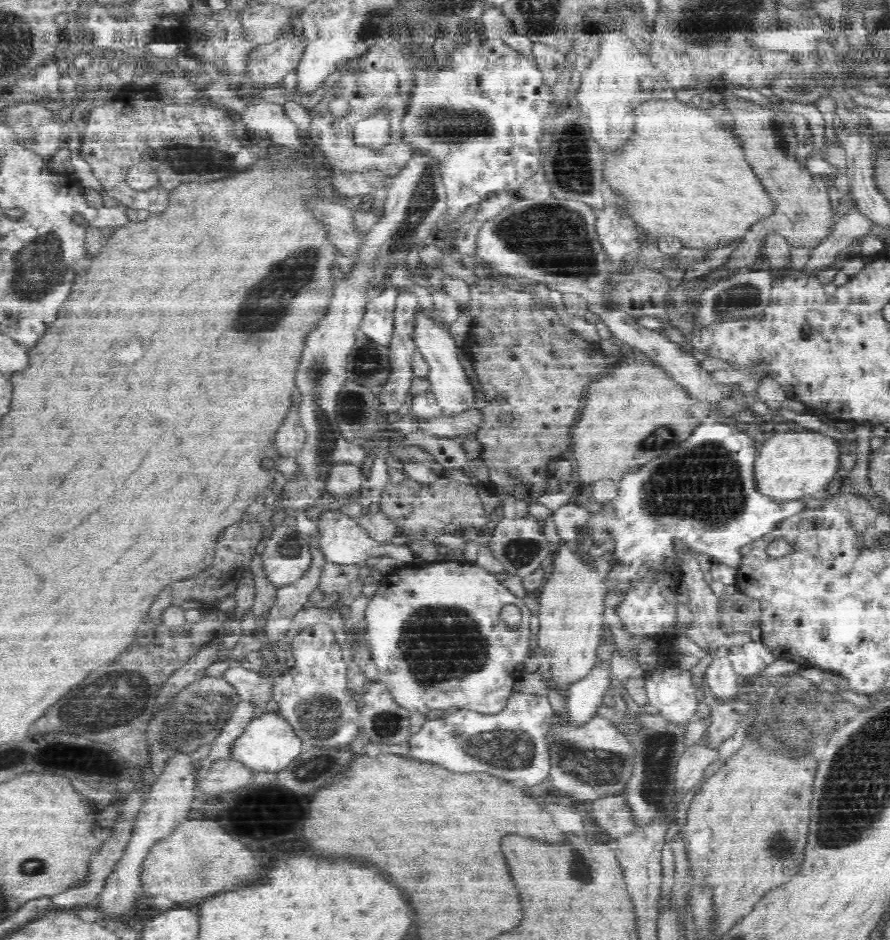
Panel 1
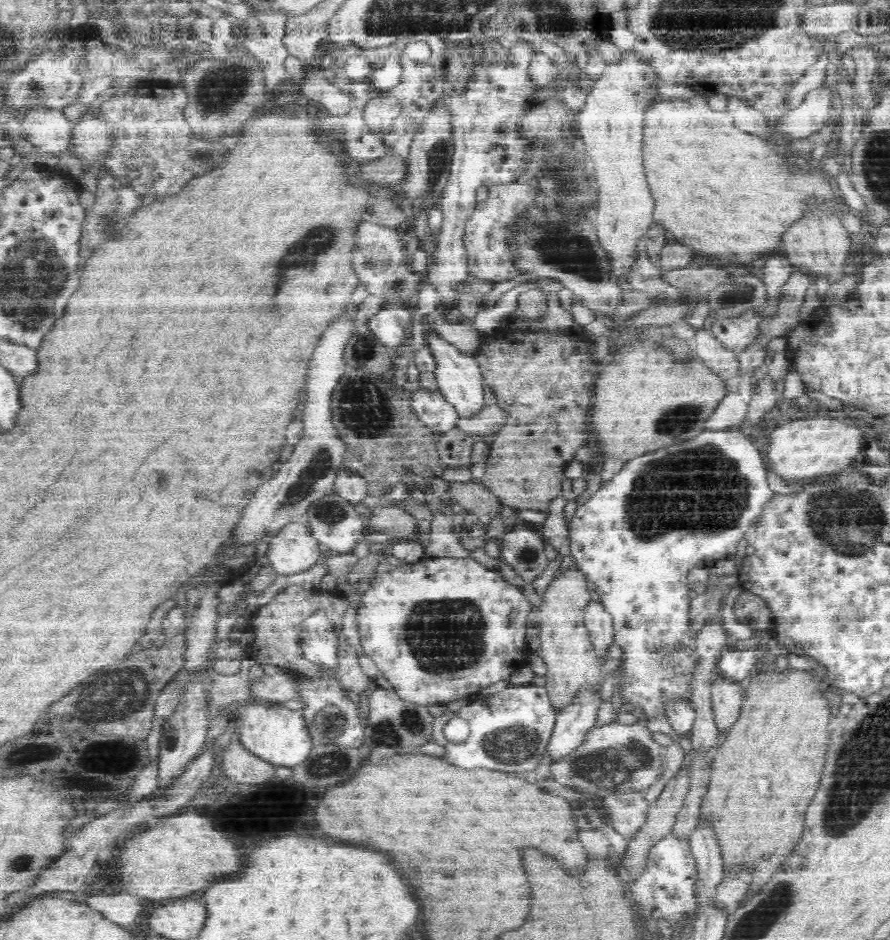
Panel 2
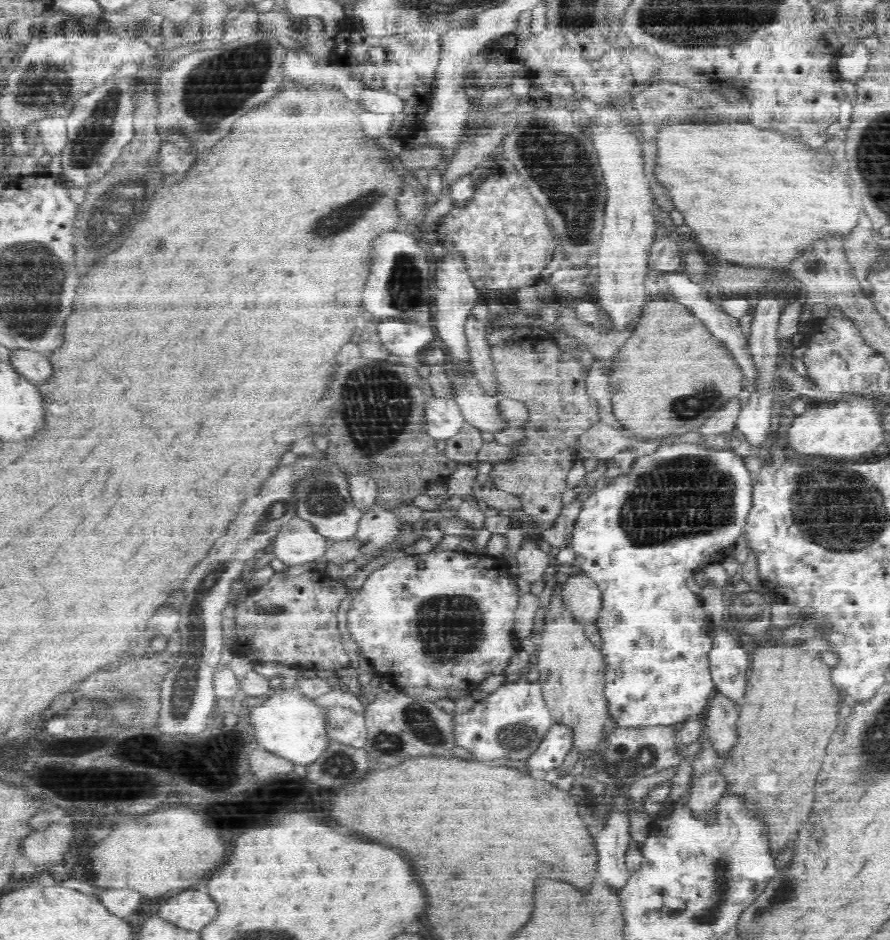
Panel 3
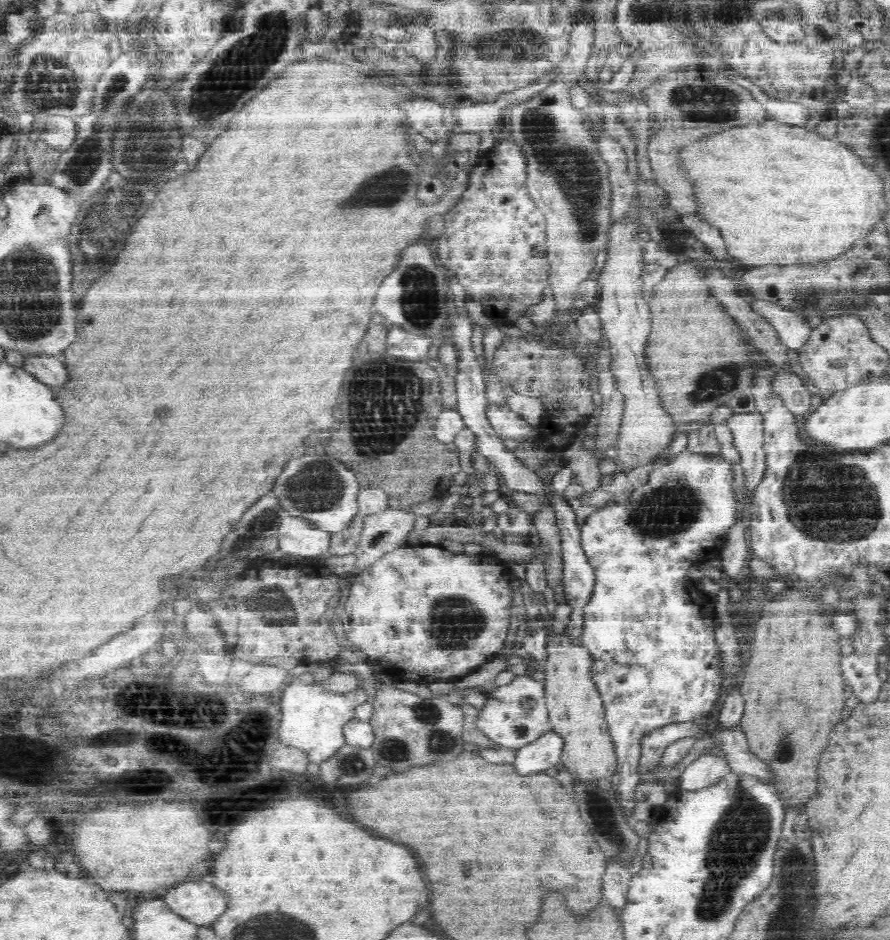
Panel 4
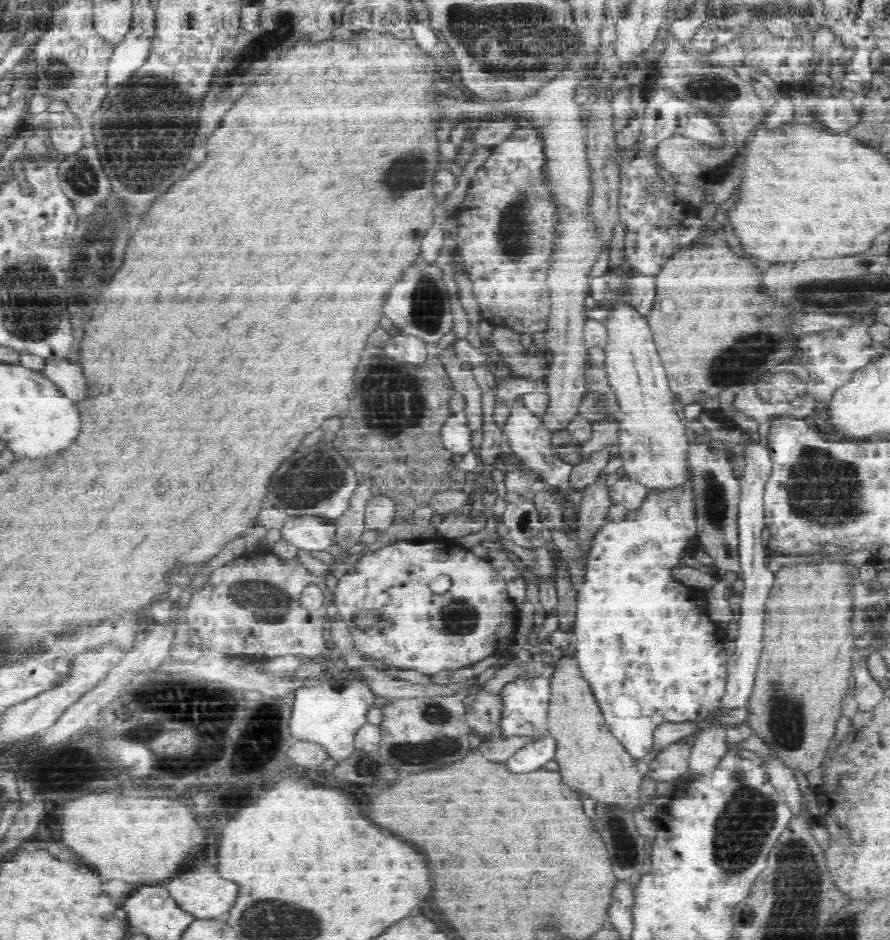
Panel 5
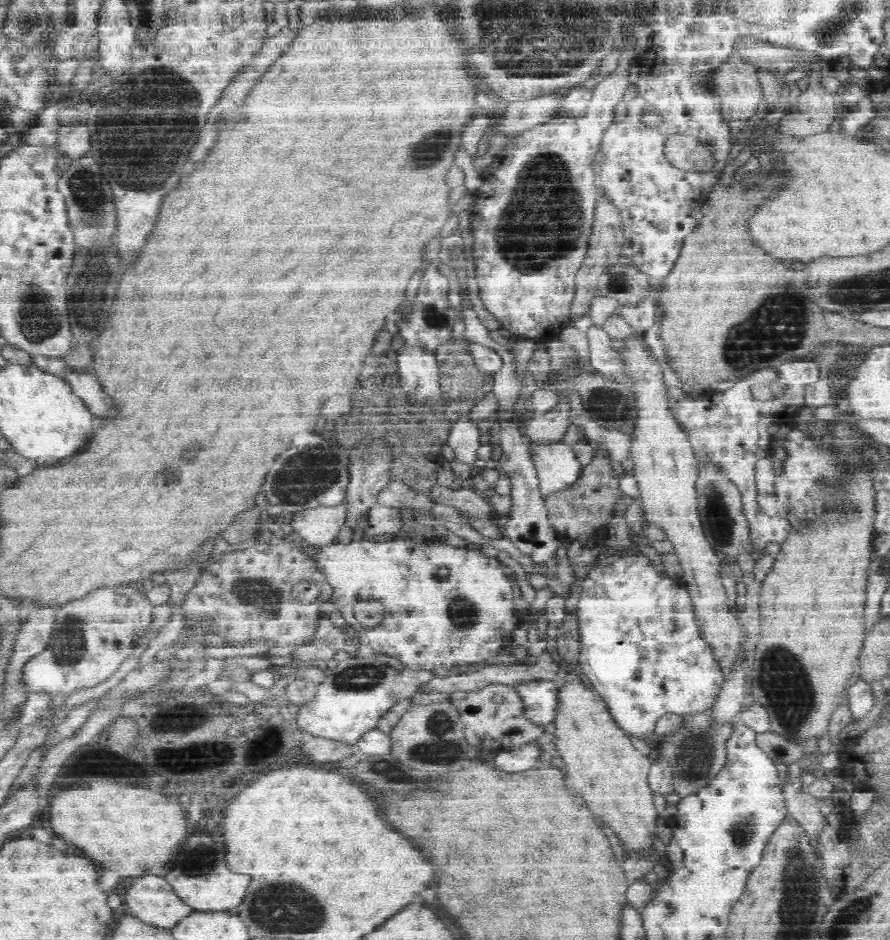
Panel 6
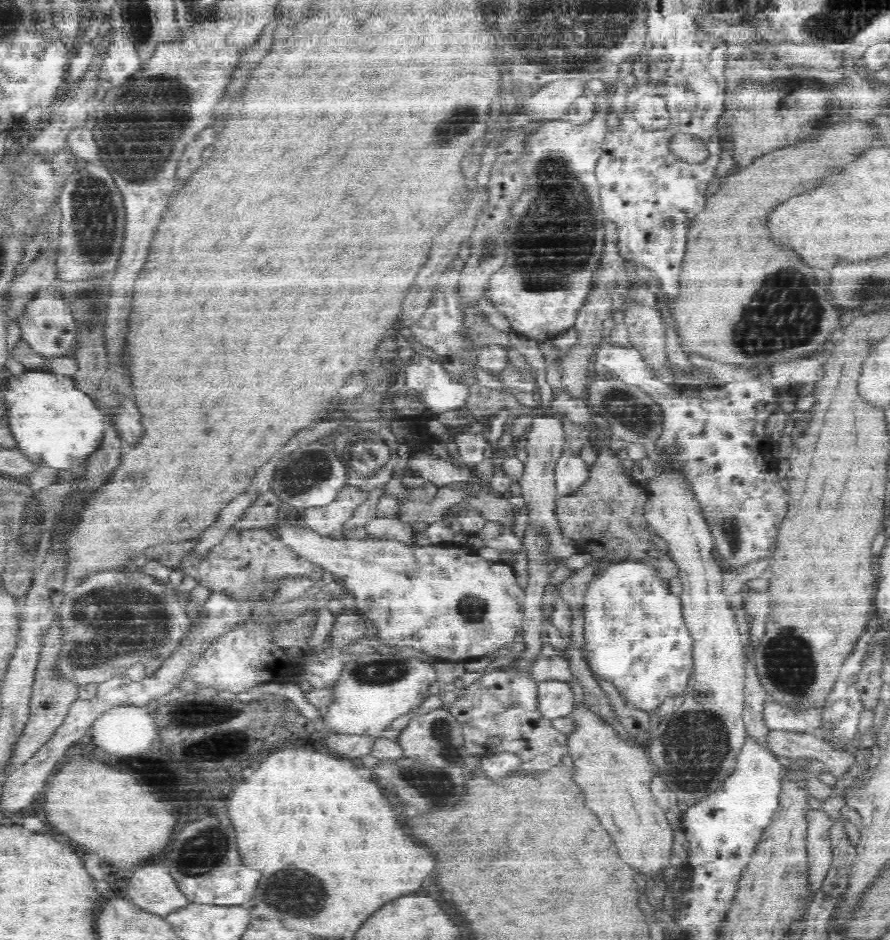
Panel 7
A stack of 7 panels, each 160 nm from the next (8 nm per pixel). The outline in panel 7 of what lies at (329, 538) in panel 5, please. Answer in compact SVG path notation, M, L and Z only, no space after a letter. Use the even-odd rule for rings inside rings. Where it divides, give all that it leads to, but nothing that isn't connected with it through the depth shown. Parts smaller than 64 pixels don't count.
M347 484L331 504L303 510L304 518L301 523L320 534L329 536L340 530L342 525L354 516L358 507L368 500L369 494L370 492L364 491L360 486Z

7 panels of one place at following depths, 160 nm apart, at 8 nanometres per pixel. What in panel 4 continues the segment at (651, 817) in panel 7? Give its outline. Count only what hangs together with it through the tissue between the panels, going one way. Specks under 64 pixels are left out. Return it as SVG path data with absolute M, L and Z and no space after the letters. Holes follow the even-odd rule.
M552 636L546 642L545 701L549 710L552 733L560 735L563 742L559 764L568 774L582 782L597 783L608 776L614 777L619 769L619 758L612 737L605 724L604 709L598 689L588 676L588 651L580 640Z

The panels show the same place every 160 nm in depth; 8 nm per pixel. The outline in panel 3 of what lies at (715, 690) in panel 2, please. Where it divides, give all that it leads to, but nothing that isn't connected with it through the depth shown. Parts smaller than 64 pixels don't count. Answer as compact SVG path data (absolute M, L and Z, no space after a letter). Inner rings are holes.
M716 693L710 702L705 720L704 734L710 746L722 761L735 749L740 738L738 730L738 706L724 695Z

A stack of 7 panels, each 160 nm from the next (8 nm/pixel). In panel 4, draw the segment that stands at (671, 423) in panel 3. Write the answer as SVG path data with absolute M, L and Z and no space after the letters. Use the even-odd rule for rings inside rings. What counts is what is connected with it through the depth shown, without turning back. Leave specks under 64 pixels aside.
M684 260L684 264L672 266L660 284L652 286L647 300L652 321L647 357L655 376L660 376L660 398L664 398L664 406L668 406L668 412L681 426L692 427L696 421L706 418L706 414L710 415L720 402L728 398L728 392L750 390L760 371L768 367L772 372L778 369L767 358L767 351L756 346L752 335L746 334L746 330L726 312L726 304L722 306L720 300L710 296L710 284L706 278L706 268Z

